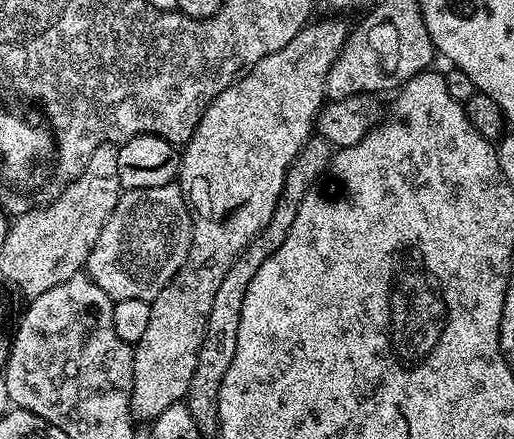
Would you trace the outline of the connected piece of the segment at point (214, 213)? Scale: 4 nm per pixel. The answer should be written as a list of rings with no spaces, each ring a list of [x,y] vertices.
[[[341,20],[310,22],[299,35],[291,38],[283,50],[267,54],[258,64],[240,77],[227,90],[223,90],[206,108],[193,131],[193,136],[180,153],[179,184],[193,213],[193,248],[189,260],[177,271],[177,277],[152,300],[151,322],[135,346],[133,361],[133,415],[138,421],[152,422],[167,406],[182,403],[188,397],[195,374],[201,347],[205,341],[205,317],[211,314],[216,291],[227,272],[242,252],[264,232],[271,222],[285,179],[297,155],[315,132],[318,112],[326,103],[325,83],[335,58],[343,50],[350,25]]]

